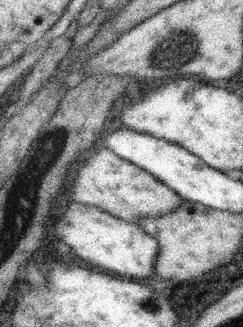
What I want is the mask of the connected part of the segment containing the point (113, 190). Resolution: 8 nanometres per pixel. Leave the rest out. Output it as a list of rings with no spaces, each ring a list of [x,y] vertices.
[[[106,146],[96,149],[85,163],[78,164],[77,177],[69,186],[68,193],[70,200],[100,208],[128,223],[135,223],[142,217],[166,215],[183,201],[174,190],[156,180],[152,174],[120,159]]]

